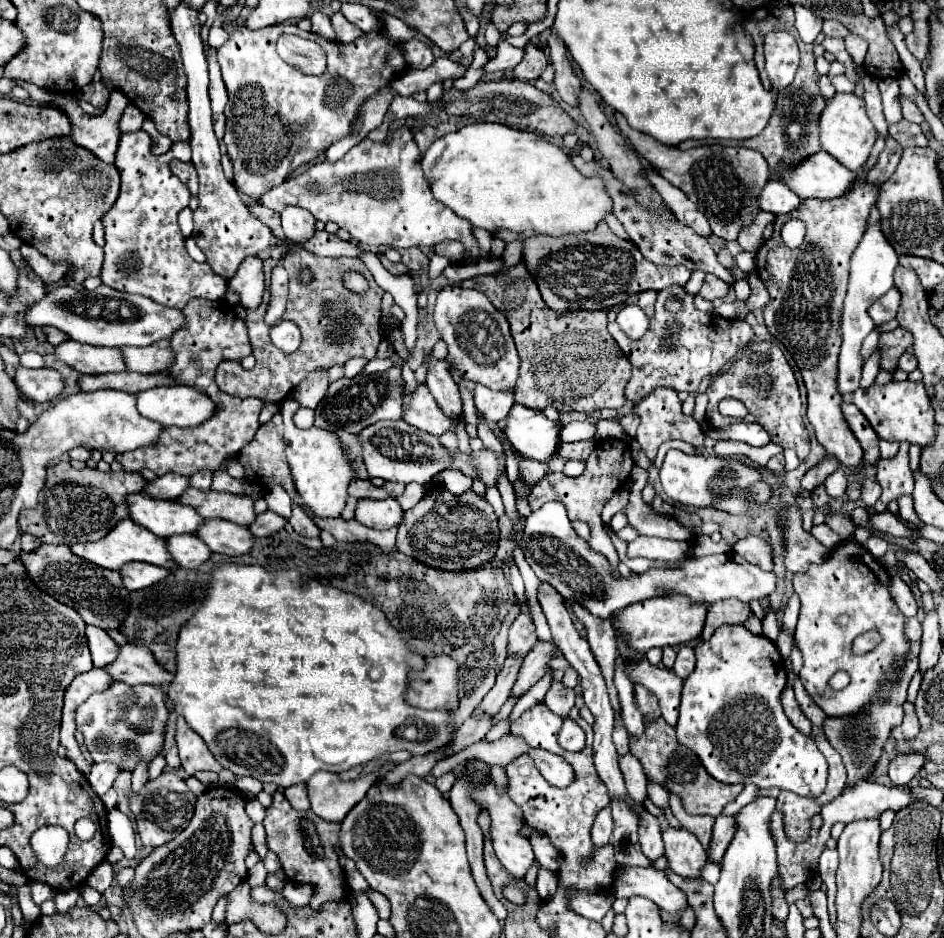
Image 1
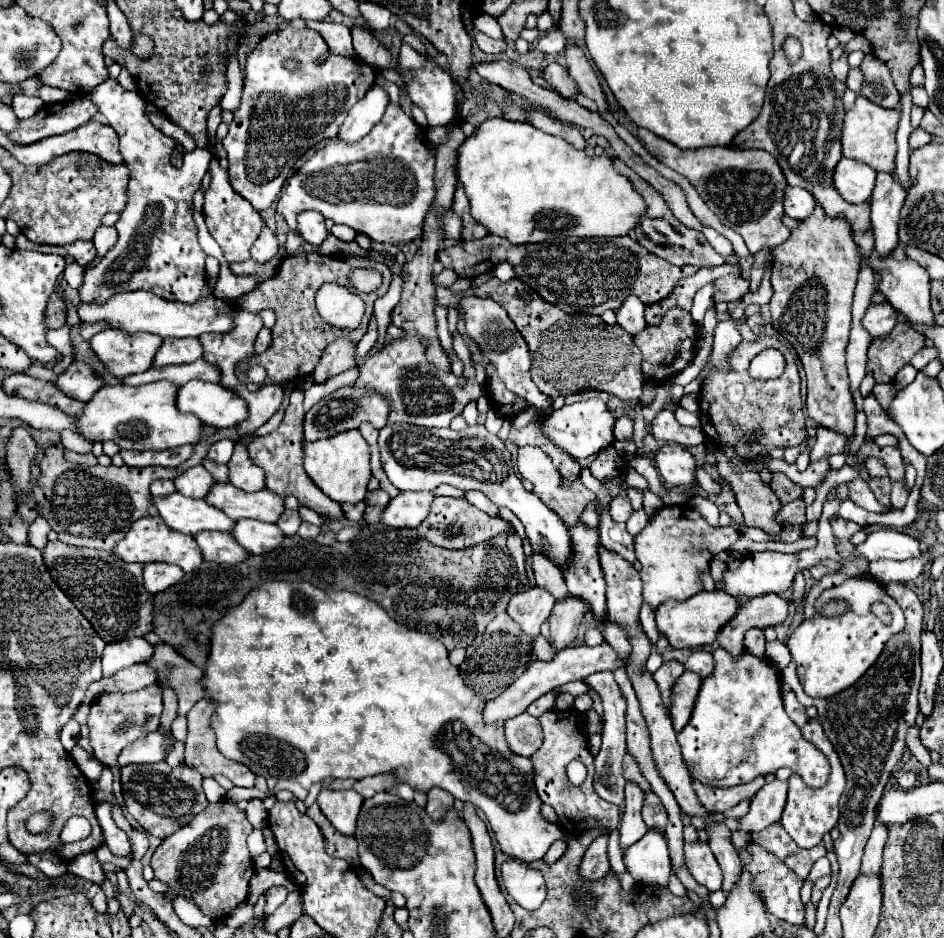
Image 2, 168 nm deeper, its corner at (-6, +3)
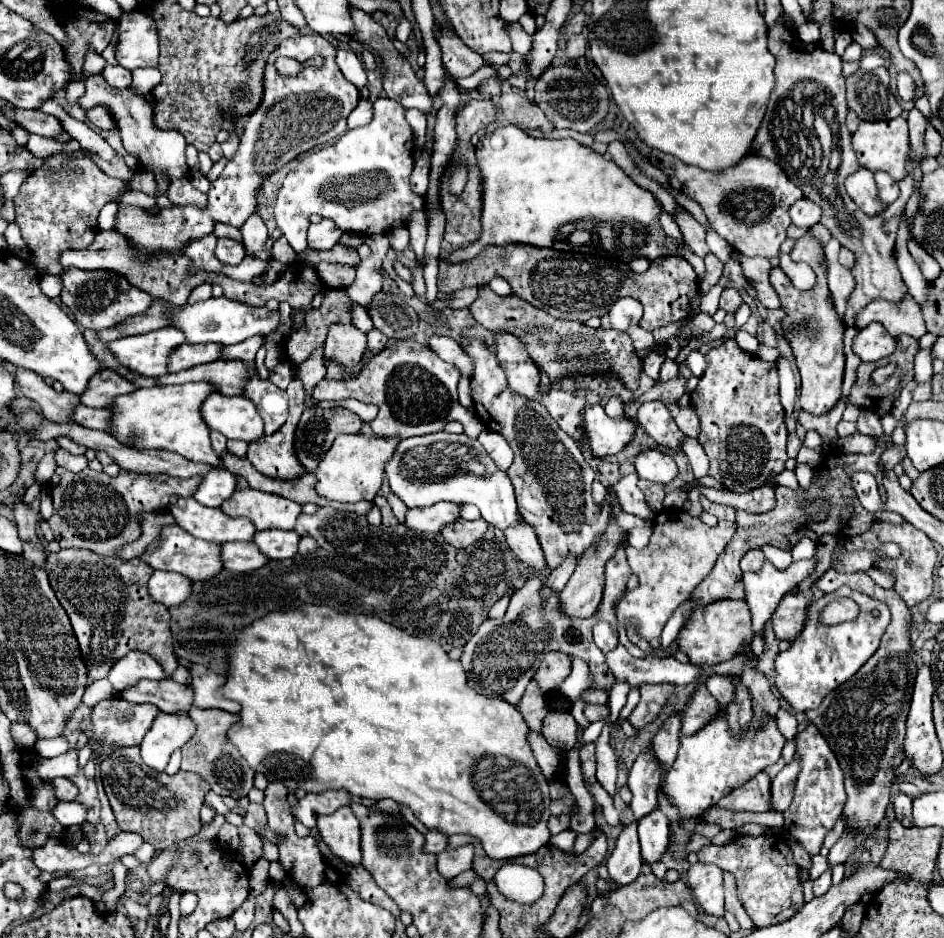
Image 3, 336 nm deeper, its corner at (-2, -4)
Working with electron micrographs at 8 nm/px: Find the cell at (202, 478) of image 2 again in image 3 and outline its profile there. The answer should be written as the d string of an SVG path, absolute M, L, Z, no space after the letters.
M212 469L200 483L194 499L206 507L220 507L238 491L238 477L226 469Z

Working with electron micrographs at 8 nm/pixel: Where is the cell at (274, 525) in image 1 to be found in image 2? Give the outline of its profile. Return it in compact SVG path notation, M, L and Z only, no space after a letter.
M284 510L284 514L278 518L276 526L284 532L284 536L294 536L298 532L298 526L300 526L300 516L296 510Z

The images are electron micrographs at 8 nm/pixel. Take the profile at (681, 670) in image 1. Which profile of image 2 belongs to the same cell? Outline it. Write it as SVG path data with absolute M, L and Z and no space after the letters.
M696 650L696 652L692 652L690 658L686 660L684 668L690 670L690 672L696 672L700 678L706 678L706 676L710 676L710 672L712 672L712 668L714 668L712 654L706 652L706 650Z

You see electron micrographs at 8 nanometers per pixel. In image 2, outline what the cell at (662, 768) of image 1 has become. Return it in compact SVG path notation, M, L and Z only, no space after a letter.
M764 776L748 782L748 784L740 784L740 786L732 786L732 788L712 788L712 786L704 786L702 782L692 780L694 792L700 800L700 804L708 810L708 812L726 812L730 808L734 808L740 800L744 798L752 798L762 786L764 786Z

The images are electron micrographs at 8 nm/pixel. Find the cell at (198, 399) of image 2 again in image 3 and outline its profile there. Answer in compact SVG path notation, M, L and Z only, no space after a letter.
M210 395L202 405L202 417L210 429L220 431L228 439L252 443L264 437L264 421L248 397Z

